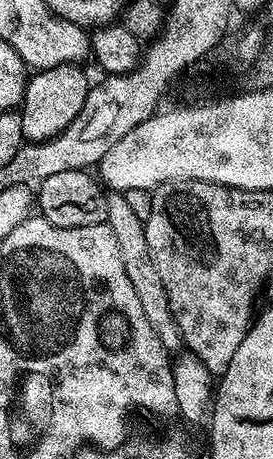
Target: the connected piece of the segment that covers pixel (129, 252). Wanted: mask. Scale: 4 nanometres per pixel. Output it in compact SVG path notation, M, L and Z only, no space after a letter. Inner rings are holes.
M118 190L107 192L106 224L114 232L114 237L118 242L118 251L122 254L126 275L129 276L130 283L133 284L134 291L137 292L138 301L142 306L142 311L146 314L146 319L150 322L150 327L158 335L164 349L170 353L177 352L181 348L183 341L177 329L177 324L174 323L169 300L166 299L166 289L162 284L162 279L159 278L157 267L154 266L153 256L150 255L143 220L133 212L133 208L128 204L124 192Z

